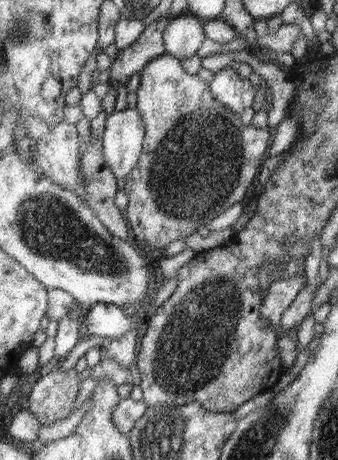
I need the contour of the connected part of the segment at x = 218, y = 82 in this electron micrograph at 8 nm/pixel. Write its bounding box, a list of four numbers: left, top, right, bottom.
[209,67,256,114]

